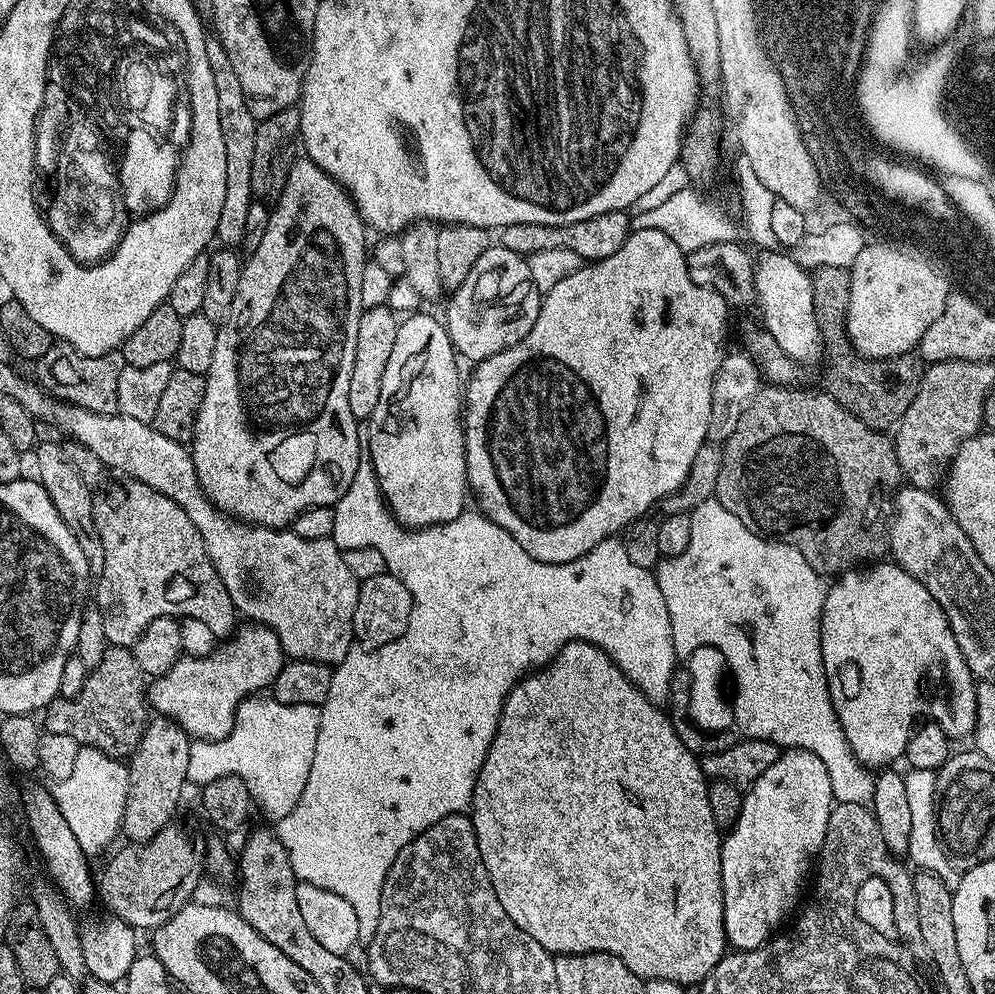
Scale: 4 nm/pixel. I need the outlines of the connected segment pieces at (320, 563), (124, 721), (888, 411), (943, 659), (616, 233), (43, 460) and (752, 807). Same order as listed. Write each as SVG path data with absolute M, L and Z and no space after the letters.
M63 402L57 403L52 409L51 419L57 420L73 441L80 443L82 446L89 447L104 464L105 469L116 472L125 472L125 477L131 478L135 483L145 484L154 490L158 490L166 498L170 498L178 506L182 506L182 510L186 510L186 518L190 518L190 522L194 522L194 526L198 530L198 534L202 534L202 542L206 546L206 550L210 554L210 562L214 562L214 570L218 570L218 578L222 578L222 586L226 586L226 594L230 594L230 598L234 602L237 613L241 617L249 616L249 621L263 624L264 627L271 630L278 638L278 642L285 657L294 660L313 660L319 664L327 664L335 666L342 662L342 658L346 658L346 654L354 646L354 637L352 635L352 623L354 622L354 606L358 606L358 594L360 593L361 581L354 578L354 574L350 574L350 570L346 570L346 562L344 561L344 553L336 547L336 544L330 538L324 540L307 540L304 536L299 536L293 530L285 530L283 528L267 528L261 524L249 524L242 520L237 520L234 516L227 516L221 508L216 508L210 502L210 498L204 493L204 488L198 482L198 474L194 470L194 462L192 461L192 453L187 447L178 442L174 442L170 438L166 438L164 434L158 434L158 430L152 427L151 423L135 420L129 416L115 415L107 416L106 414L94 414L90 410L82 410L73 404Z
M109 646L102 662L91 669L79 694L73 700L57 698L46 709L48 717L42 720L43 727L54 734L70 734L81 746L95 746L109 758L128 758L142 742L144 727L150 719L150 701L146 695L146 677L138 666L131 650Z
M823 265L815 271L811 273L814 310L824 339L826 365L832 375L831 391L845 408L866 422L866 426L877 430L891 429L904 417L910 402L914 402L914 394L924 376L925 361L912 352L903 352L900 356L890 356L885 360L870 360L857 354L846 327L850 302L849 269Z
M873 562L867 566L853 568L850 572L842 572L827 585L824 593L824 605L822 606L822 618L820 619L820 645L822 646L822 662L828 679L828 689L832 705L836 711L838 722L846 734L846 740L850 742L850 748L859 758L861 764L884 766L887 760L903 757L904 748L908 745L908 737L912 735L914 725L921 718L927 718L936 724L953 741L960 740L963 736L971 737L976 730L976 685L978 683L973 676L970 666L966 666L966 658L962 658L962 650L958 650L958 642L950 630L950 622L946 614L942 614L942 606L934 602L934 594L914 578L906 569L901 568L895 562Z
M610 210L606 214L594 214L594 218L582 218L582 222L569 224L539 224L538 222L514 222L514 226L499 229L499 247L514 250L514 254L527 258L538 250L574 250L581 261L595 262L618 254L630 235L630 216L627 211Z
M39 441L34 449L36 456L36 478L47 492L47 496L54 502L59 516L76 532L79 545L88 562L89 571L98 576L105 566L105 551L102 550L101 540L97 537L93 520L93 506L95 497L93 489L80 478L77 470L64 458L61 445L56 442Z
M801 748L781 751L778 762L774 762L774 766L770 766L770 770L762 774L762 778L748 785L740 801L738 818L723 833L720 841L724 939L731 947L733 944L734 947L740 948L741 953L761 948L773 939L777 931L775 928L788 915L791 917L797 911L801 903L800 891L804 888L804 879L807 876L809 879L814 861L819 857L820 848L826 838L826 826L830 822L833 803L830 774L826 766L822 766L822 758Z

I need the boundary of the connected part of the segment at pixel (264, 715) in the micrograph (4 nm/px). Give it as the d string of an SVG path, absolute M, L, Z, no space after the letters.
M249 698L241 702L236 711L236 724L232 727L232 731L228 733L225 739L220 740L220 748L224 748L224 752L232 752L232 764L228 764L228 776L241 776L246 782L246 786L252 792L252 799L261 808L266 815L272 819L272 822L278 822L282 818L286 818L286 814L290 814L290 810L298 802L298 798L302 796L302 790L306 788L304 781L306 775L306 748L304 752L304 732L308 732L308 745L309 749L318 746L318 726L320 725L320 709L315 704L299 704L298 706L290 706L283 704L271 698L265 700L256 700L260 698Z

